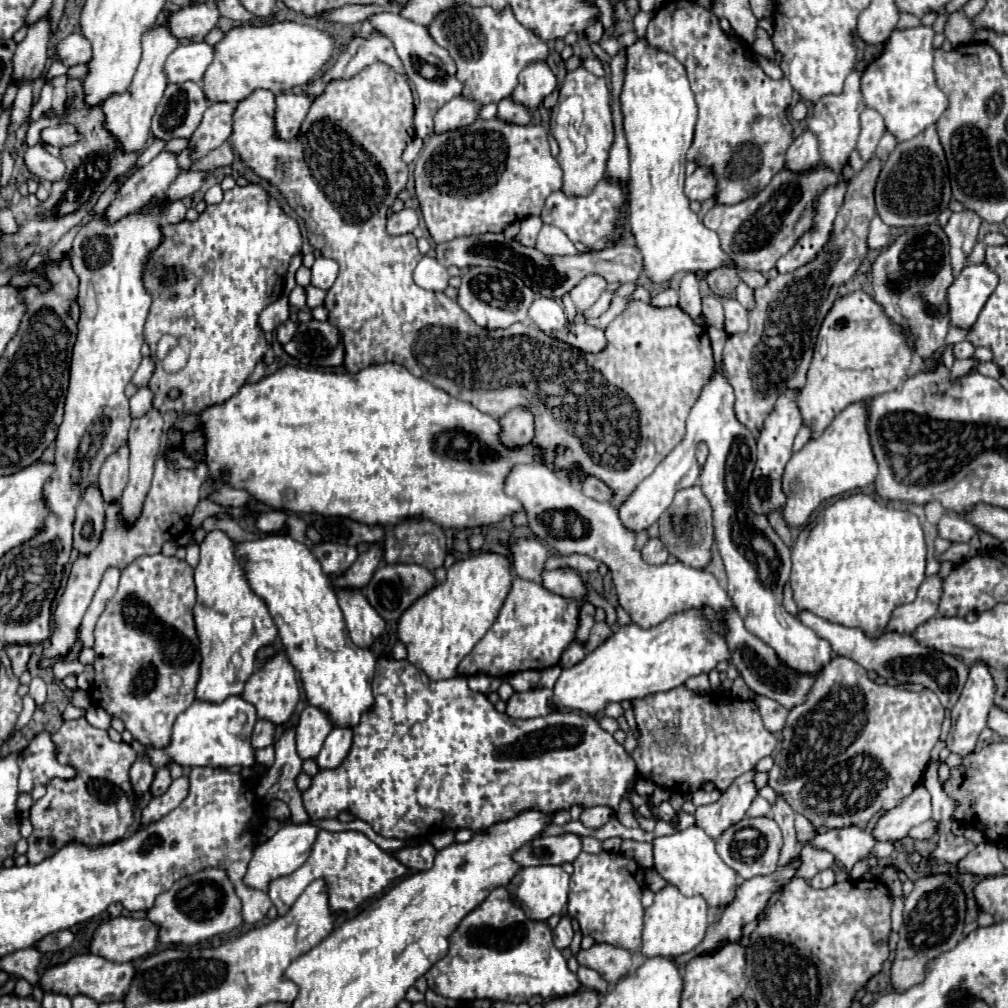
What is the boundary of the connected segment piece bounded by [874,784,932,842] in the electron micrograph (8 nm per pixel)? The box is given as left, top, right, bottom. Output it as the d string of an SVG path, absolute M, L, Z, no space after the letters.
M920 784L908 798L904 798L896 808L888 810L886 816L878 820L878 824L874 826L874 836L876 840L896 842L902 840L912 826L918 826L930 818L932 818L930 792Z

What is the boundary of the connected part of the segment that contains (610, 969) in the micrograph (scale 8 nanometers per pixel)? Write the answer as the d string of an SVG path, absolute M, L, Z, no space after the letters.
M594 944L588 950L580 950L576 954L576 960L596 970L608 984L616 984L620 978L624 978L630 972L630 952L614 948L610 944Z

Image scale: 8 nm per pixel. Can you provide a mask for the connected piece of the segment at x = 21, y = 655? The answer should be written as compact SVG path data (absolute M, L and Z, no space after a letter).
M12 644L12 646L6 648L16 676L20 676L26 670L26 664L28 664L28 658L32 654L32 648L34 648L32 644Z

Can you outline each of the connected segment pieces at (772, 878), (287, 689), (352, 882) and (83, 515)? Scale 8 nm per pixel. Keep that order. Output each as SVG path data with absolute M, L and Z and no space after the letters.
M794 858L794 860L788 862L786 866L778 866L778 870L776 870L774 874L754 876L754 878L750 878L750 880L744 880L744 882L740 884L740 888L736 890L736 900L724 910L722 920L716 922L716 924L710 924L704 942L702 942L700 946L696 946L692 952L682 954L682 956L678 956L678 958L674 958L674 960L676 960L678 964L682 964L682 962L688 962L688 960L690 960L692 956L696 956L696 954L710 954L710 952L714 952L714 950L716 950L718 946L722 946L724 942L736 942L736 940L740 938L740 934L742 934L742 926L748 924L748 922L754 922L754 920L758 918L758 914L768 906L770 898L772 898L778 890L782 890L782 888L794 878L794 874L796 874L798 868L800 868L800 860Z
M276 650L274 656L266 658L266 662L260 668L254 670L254 674L248 678L248 682L244 686L242 696L244 696L244 700L248 700L250 704L256 706L258 718L270 720L276 726L280 726L280 724L290 720L290 716L292 716L292 712L294 712L296 704L298 704L300 692L298 692L298 682L296 682L294 666L290 664L290 660L288 660L284 650Z
M320 830L310 858L296 872L271 882L268 896L272 900L272 904L278 908L278 914L284 916L312 880L324 878L326 886L328 886L328 894L330 894L330 908L336 912L348 912L348 910L358 908L364 900L380 894L394 880L402 878L406 872L408 872L408 868L400 860L396 860L394 854L380 850L362 832Z
M90 484L84 488L84 496L76 506L76 520L74 520L74 548L80 554L90 554L104 530L104 498L100 490Z

